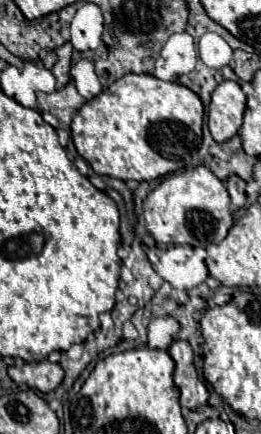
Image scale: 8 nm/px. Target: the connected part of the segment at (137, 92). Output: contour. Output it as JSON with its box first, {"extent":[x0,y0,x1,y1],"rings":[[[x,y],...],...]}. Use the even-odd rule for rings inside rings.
{"extent":[71,74,203,180],"rings":[[[125,74],[99,96],[85,102],[71,122],[73,144],[97,174],[119,180],[155,180],[169,172],[187,168],[201,146],[203,104],[195,92],[177,82],[163,82],[151,74]]]}

